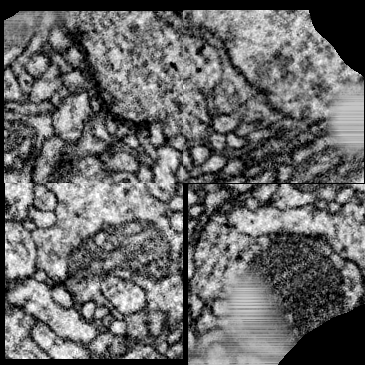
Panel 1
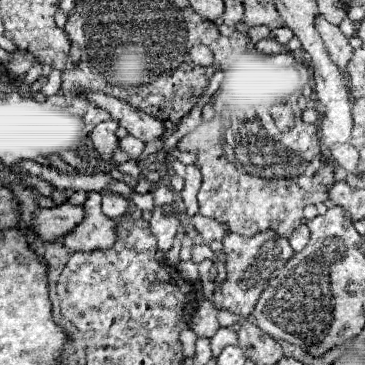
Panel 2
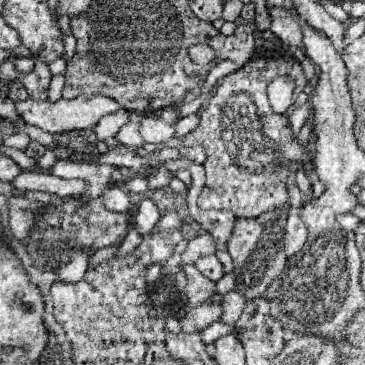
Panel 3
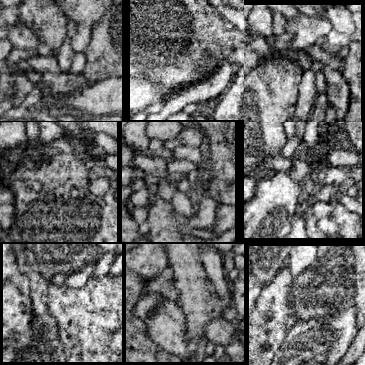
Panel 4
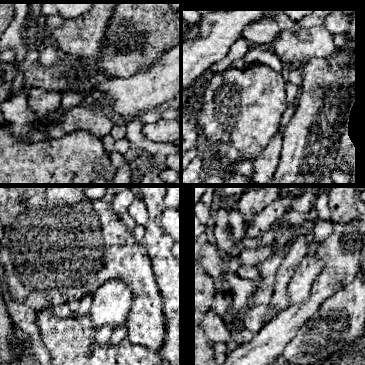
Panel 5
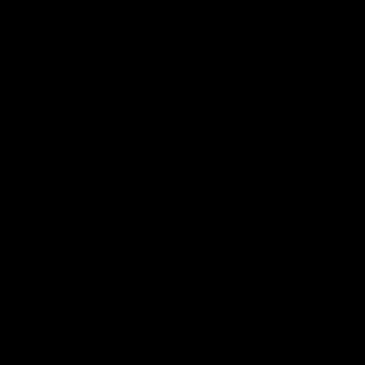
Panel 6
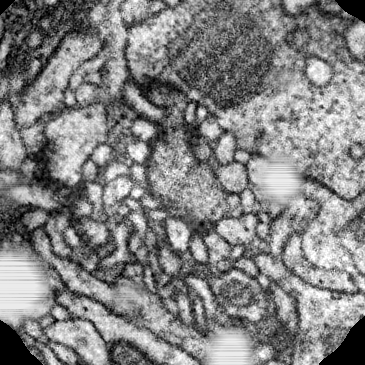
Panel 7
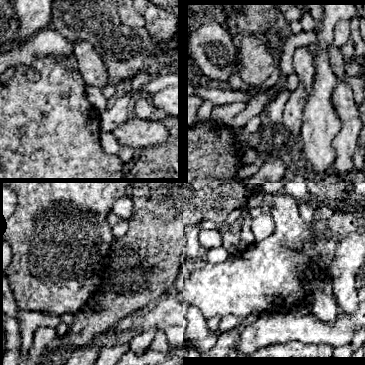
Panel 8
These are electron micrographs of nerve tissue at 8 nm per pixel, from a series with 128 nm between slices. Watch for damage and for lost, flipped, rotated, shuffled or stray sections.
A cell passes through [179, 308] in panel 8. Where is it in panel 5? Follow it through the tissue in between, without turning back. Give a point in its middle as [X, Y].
[214, 328]

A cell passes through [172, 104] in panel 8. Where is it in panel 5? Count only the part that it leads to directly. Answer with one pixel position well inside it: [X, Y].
[164, 131]

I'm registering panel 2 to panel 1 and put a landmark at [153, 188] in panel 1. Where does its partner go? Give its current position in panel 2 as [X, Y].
[203, 190]

